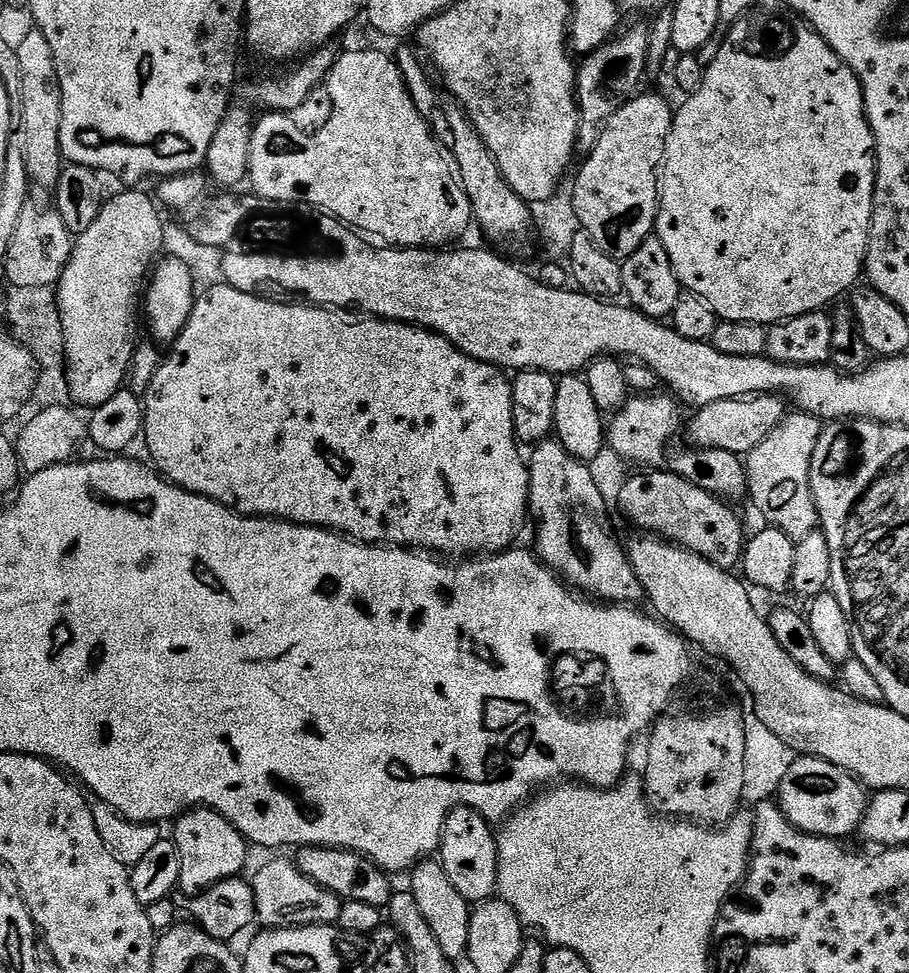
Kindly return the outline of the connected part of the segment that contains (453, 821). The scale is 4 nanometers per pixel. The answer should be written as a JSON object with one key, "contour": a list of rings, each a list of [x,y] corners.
{"contour":[[[453,808],[442,826],[442,838],[438,849],[439,862],[446,870],[446,878],[450,878],[454,890],[458,890],[458,894],[462,894],[462,898],[467,900],[469,905],[483,904],[485,900],[493,899],[497,895],[496,838],[497,833],[490,821],[473,808]]]}

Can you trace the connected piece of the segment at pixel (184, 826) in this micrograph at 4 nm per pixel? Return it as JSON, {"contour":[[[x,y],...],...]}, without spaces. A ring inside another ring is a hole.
{"contour":[[[203,806],[194,808],[176,817],[174,827],[176,829],[170,832],[170,836],[176,841],[182,858],[179,891],[185,892],[186,897],[193,898],[216,883],[234,879],[243,873],[248,864],[250,845],[222,813]]]}

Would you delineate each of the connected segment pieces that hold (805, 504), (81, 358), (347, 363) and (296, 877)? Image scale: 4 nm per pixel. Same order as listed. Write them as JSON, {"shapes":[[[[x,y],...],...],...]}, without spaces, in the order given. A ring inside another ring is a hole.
{"shapes":[[[[799,410],[785,415],[784,420],[752,452],[747,453],[748,496],[752,504],[765,516],[773,528],[782,530],[795,541],[817,531],[816,503],[810,490],[810,462],[814,458],[814,446],[822,431],[819,416],[811,416]]],[[[140,190],[124,191],[128,192],[120,192],[105,203],[90,230],[75,237],[72,268],[69,276],[64,276],[60,308],[64,310],[67,357],[72,356],[72,379],[68,384],[68,394],[73,401],[76,399],[81,404],[81,409],[101,408],[125,387],[132,367],[132,355],[138,345],[136,312],[138,316],[142,304],[142,285],[149,279],[158,257],[164,252],[163,230],[166,224],[164,220],[160,221],[161,209],[157,201],[153,197],[152,201],[144,192],[136,192]]],[[[227,282],[207,289],[203,294],[197,295],[196,305],[192,308],[190,318],[177,340],[170,345],[172,353],[161,359],[160,366],[154,374],[150,388],[142,397],[144,406],[144,430],[142,433],[143,443],[148,443],[148,452],[152,455],[151,463],[155,471],[159,472],[165,480],[185,488],[187,492],[193,492],[199,496],[210,498],[227,508],[235,508],[243,516],[263,516],[274,520],[286,520],[290,524],[309,524],[312,528],[330,528],[333,532],[339,532],[359,543],[373,546],[407,546],[413,550],[431,550],[436,554],[443,554],[448,558],[476,558],[481,554],[495,554],[505,551],[517,543],[516,535],[524,524],[524,519],[529,519],[528,507],[528,466],[525,457],[520,457],[521,445],[516,439],[514,430],[514,402],[512,401],[512,380],[501,369],[493,364],[487,364],[481,360],[470,358],[465,352],[459,352],[452,343],[444,336],[438,336],[429,332],[426,328],[418,328],[411,324],[397,324],[390,320],[378,320],[375,318],[360,318],[357,324],[351,324],[343,320],[341,313],[319,306],[300,306],[295,308],[295,303],[279,304],[276,300],[263,300],[263,295],[234,290]]],[[[291,859],[272,860],[262,865],[256,877],[251,877],[250,883],[256,899],[256,919],[265,929],[305,928],[311,924],[335,925],[340,919],[340,897],[310,882],[310,878],[306,878],[306,874],[302,874],[302,870],[298,870]]]]}

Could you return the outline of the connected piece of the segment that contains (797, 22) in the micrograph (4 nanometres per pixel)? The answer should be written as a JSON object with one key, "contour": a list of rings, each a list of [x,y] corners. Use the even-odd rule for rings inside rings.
{"contour":[[[789,11],[788,24],[784,20],[772,20],[772,16],[768,12],[760,12],[756,16],[756,56],[752,52],[743,52],[736,44],[721,43],[718,58],[714,58],[714,62],[710,62],[710,66],[704,69],[704,77],[701,85],[698,86],[696,92],[691,93],[687,97],[688,100],[681,108],[675,109],[672,118],[672,129],[666,138],[666,146],[664,147],[664,163],[662,171],[658,176],[660,186],[660,209],[656,215],[656,226],[654,234],[662,242],[662,246],[666,246],[666,254],[670,254],[670,262],[674,266],[674,274],[680,279],[681,289],[693,292],[701,296],[704,301],[714,311],[720,320],[729,320],[730,322],[754,322],[755,324],[763,324],[771,326],[794,318],[798,314],[810,314],[811,312],[819,312],[827,309],[831,300],[836,300],[840,295],[851,293],[852,289],[857,287],[859,278],[861,279],[864,272],[864,256],[868,252],[868,235],[870,234],[870,226],[872,225],[872,203],[874,202],[874,190],[876,189],[876,139],[872,133],[872,127],[868,125],[868,116],[864,112],[864,95],[862,94],[862,86],[860,79],[854,74],[854,70],[850,70],[850,66],[846,66],[846,62],[842,62],[842,58],[838,58],[838,54],[834,54],[834,50],[813,30],[808,23],[802,19],[798,13]]]}

